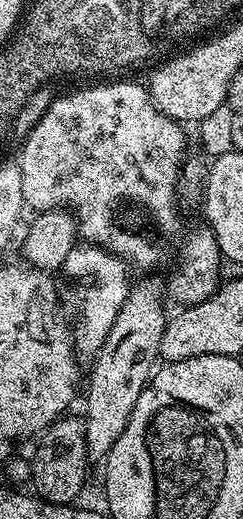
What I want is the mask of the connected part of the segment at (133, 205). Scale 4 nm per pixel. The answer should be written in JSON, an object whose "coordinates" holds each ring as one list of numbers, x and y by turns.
{"coordinates":[[116,79,111,83,92,83,87,87,76,87,73,93,57,96,56,100,50,103,46,115,38,119,38,123,30,131,30,135,25,137,19,146,20,157,18,164,22,171,22,195,25,206,32,211,47,211,59,209,70,211,76,218,76,227,79,236,87,244,99,245,107,253,112,253,115,257,121,257,127,261,129,266,140,269,152,269,168,253,168,248,180,237,180,232,184,229,184,221,180,218,180,209,176,206,176,193,181,184,181,166,184,164,186,152,184,152,184,129,181,122,175,121,172,117,167,117,164,112,157,109,152,101,152,96,148,94,147,88,143,84,135,85,129,79]]}

